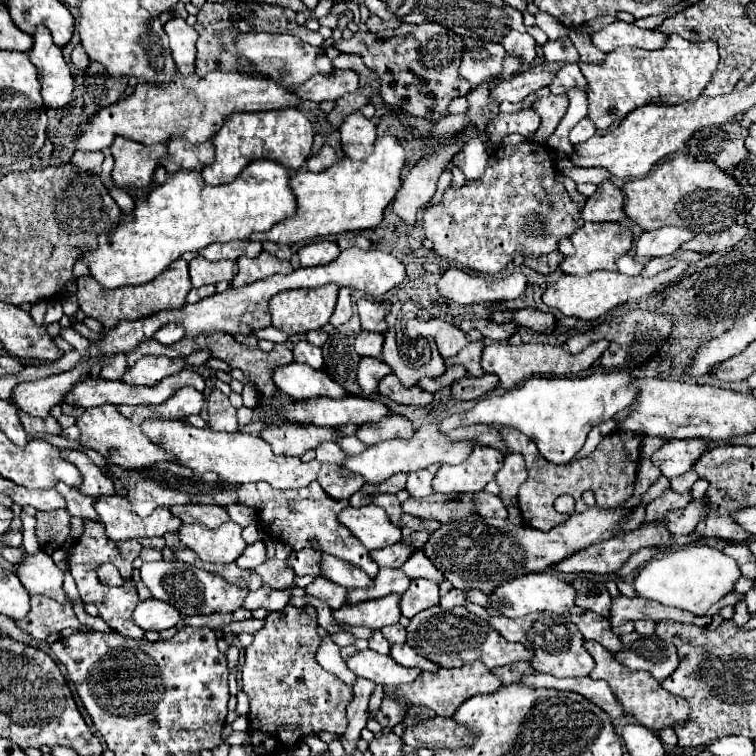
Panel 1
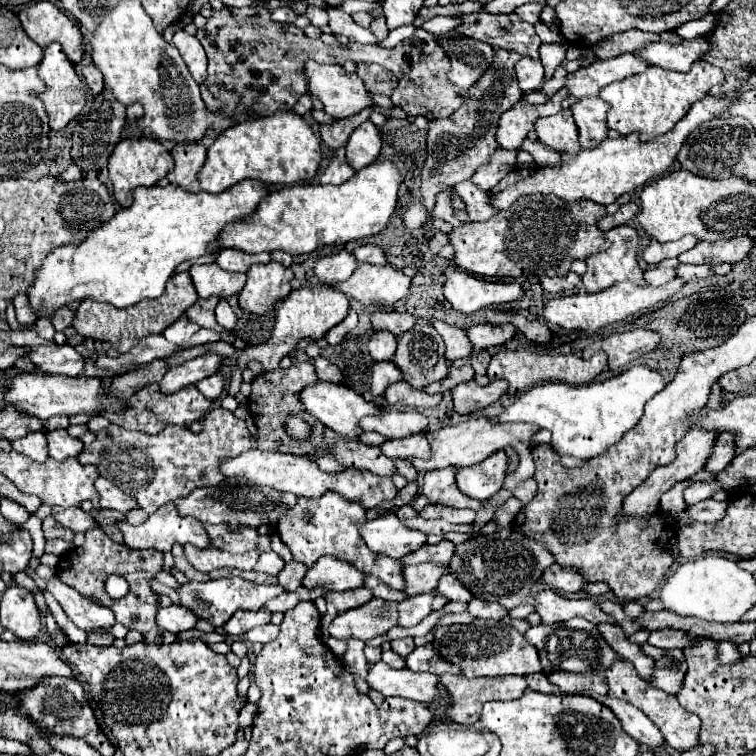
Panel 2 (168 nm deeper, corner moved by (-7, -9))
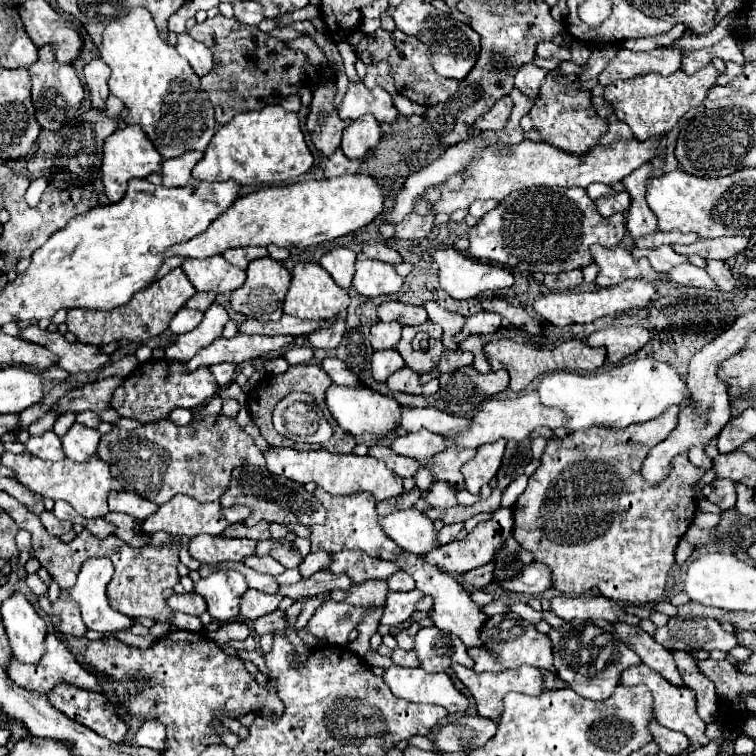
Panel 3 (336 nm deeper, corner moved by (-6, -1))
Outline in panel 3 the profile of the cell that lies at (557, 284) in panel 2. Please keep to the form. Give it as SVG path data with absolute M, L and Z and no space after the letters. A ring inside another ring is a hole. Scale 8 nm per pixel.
M572 270L572 272L564 272L564 274L546 274L544 276L544 286L548 290L554 292L562 292L562 290L570 290L570 288L578 288L582 284L582 270Z

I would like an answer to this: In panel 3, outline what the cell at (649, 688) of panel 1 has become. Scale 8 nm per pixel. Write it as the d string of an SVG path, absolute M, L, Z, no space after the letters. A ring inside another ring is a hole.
M644 664L630 666L628 670L624 670L624 674L620 676L620 684L624 684L624 686L638 686L638 684L648 686L652 696L654 696L654 718L656 718L658 724L662 724L666 728L672 728L676 732L682 732L692 742L694 748L700 748L700 746L708 744L708 738L704 736L706 724L704 724L704 720L696 712L696 694L692 694L690 688L686 688L686 686L672 686L660 674L656 674L654 670L650 670Z

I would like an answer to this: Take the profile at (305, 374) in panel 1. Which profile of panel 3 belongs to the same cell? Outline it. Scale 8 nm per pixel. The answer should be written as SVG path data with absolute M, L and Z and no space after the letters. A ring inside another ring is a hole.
M332 384L330 390L324 394L326 406L332 414L332 418L338 422L338 426L346 432L350 432L354 438L362 438L364 442L374 442L388 432L392 432L400 422L400 404L394 398L382 396L380 392L374 392L366 386L336 386Z

